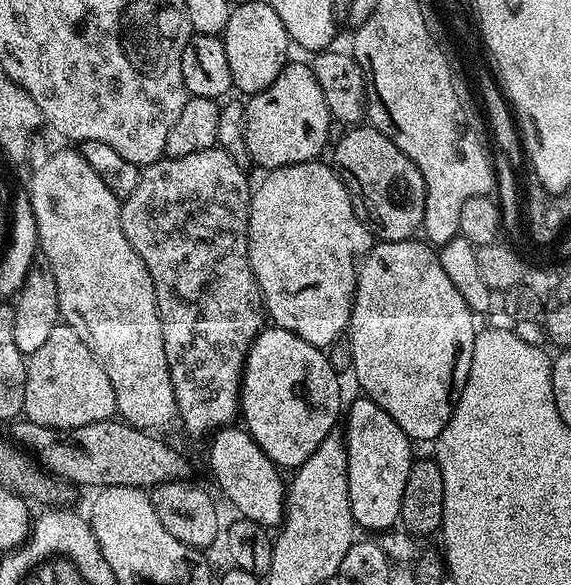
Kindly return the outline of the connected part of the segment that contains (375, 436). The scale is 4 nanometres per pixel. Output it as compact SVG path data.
M359 396L355 403L345 410L345 437L347 455L349 456L349 500L351 511L355 517L356 527L367 530L387 532L399 522L401 512L401 496L405 496L405 480L409 480L409 468L413 461L413 442L401 428L397 428L397 420L385 412L372 398Z

